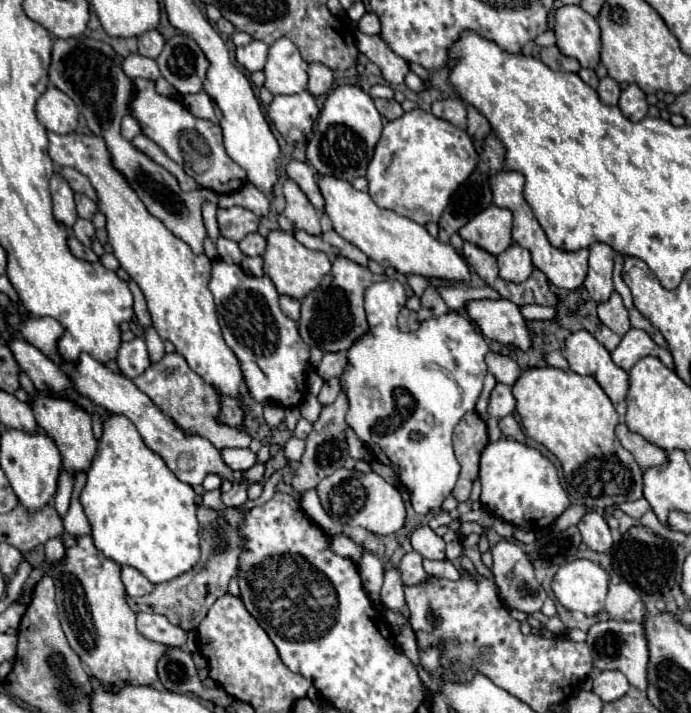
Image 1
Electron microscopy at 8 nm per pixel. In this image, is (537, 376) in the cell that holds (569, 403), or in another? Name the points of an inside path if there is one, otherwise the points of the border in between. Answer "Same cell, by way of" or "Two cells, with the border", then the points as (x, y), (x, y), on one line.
Same cell, by way of (551, 385)

